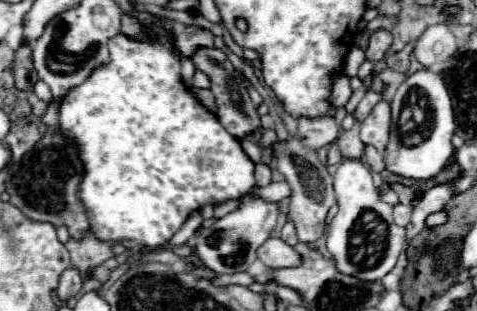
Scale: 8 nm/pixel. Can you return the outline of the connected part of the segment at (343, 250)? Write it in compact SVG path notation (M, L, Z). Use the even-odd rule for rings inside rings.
M349 158L339 164L335 178L335 194L339 212L329 224L327 250L335 258L337 268L343 274L357 276L359 280L379 280L383 278L397 262L399 254L407 244L407 232L403 226L393 222L391 206L383 204L373 186L371 170L363 168L361 160Z

